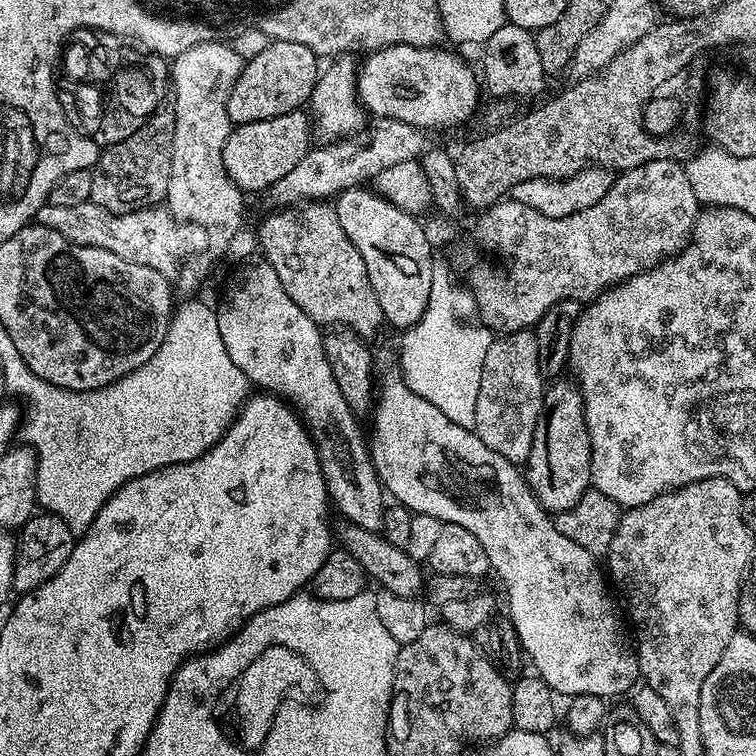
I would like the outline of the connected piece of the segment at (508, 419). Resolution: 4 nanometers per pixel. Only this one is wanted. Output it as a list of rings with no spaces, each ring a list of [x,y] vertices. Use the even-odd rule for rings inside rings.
[[[535,331],[509,332],[493,339],[490,350],[486,350],[486,362],[482,362],[482,382],[478,386],[478,406],[474,406],[474,418],[471,423],[474,431],[494,454],[502,454],[511,464],[527,465],[530,450],[534,442],[536,427],[544,412],[544,390],[546,381],[538,366],[538,338]]]

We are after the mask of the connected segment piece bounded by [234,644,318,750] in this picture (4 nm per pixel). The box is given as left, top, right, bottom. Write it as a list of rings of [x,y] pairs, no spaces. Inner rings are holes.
[[[271,644],[265,652],[258,654],[258,658],[254,658],[254,662],[250,662],[250,666],[246,666],[246,670],[241,672],[239,680],[234,685],[236,691],[236,728],[240,731],[239,743],[245,749],[254,750],[263,747],[266,734],[272,729],[272,724],[278,718],[276,712],[280,708],[283,700],[300,700],[296,702],[308,702],[312,695],[317,695],[318,681],[316,671],[303,660],[298,654],[294,654],[294,650],[286,650],[286,646],[278,646]]]

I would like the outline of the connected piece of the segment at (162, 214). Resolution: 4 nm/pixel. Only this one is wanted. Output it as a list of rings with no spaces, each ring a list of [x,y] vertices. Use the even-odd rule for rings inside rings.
[[[91,202],[82,206],[47,203],[37,210],[34,220],[70,242],[110,250],[118,258],[126,258],[138,266],[150,266],[150,270],[158,270],[158,274],[169,278],[176,278],[195,252],[208,248],[208,236],[198,225],[177,220],[164,206],[118,214]]]

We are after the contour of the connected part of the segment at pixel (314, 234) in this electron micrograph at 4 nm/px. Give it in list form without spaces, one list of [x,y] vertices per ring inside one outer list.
[[[305,202],[299,206],[284,206],[280,212],[272,212],[260,224],[260,248],[263,259],[274,266],[278,279],[282,281],[282,290],[298,302],[298,306],[307,316],[321,326],[341,324],[354,330],[361,338],[369,338],[386,321],[382,314],[382,306],[378,306],[378,298],[374,295],[374,286],[370,286],[370,274],[366,274],[366,262],[362,262],[362,254],[354,250],[354,242],[346,238],[346,230],[342,230],[342,222],[338,222],[335,207],[328,202]]]

